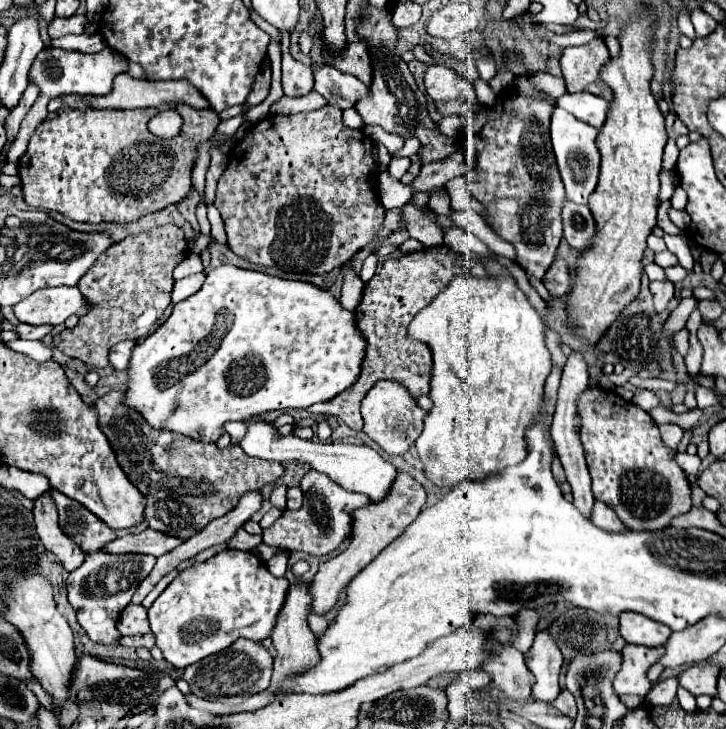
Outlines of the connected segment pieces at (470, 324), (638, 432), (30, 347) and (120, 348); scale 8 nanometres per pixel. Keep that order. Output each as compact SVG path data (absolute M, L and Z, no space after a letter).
M456 277L428 307L424 307L408 327L410 339L424 341L434 355L430 399L432 409L424 417L424 431L416 439L416 449L426 479L440 489L452 489L472 479L482 481L510 465L518 465L528 455L528 429L536 421L544 381L550 375L550 351L544 345L544 321L530 305L512 277L470 279Z
M588 385L586 391L580 393L576 403L578 403L578 415L580 415L580 441L582 441L588 471L592 477L594 499L614 509L620 521L626 523L626 527L632 531L664 529L672 517L690 511L692 507L690 483L684 471L676 465L674 455L664 447L658 433L658 425L644 409L640 409L632 401L622 399L612 389L602 389L600 385Z
M14 339L8 341L6 347L10 347L12 351L20 351L36 361L50 361L52 359L52 349L46 347L42 341L22 341L22 339Z
M122 341L122 343L116 343L112 349L110 349L110 367L116 369L116 371L124 371L128 369L128 363L130 363L130 351L136 343L134 341Z

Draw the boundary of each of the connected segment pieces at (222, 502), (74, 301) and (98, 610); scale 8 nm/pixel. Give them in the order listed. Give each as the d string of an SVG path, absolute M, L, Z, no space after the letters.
M108 391L92 407L98 411L98 425L108 437L120 467L142 495L146 495L146 521L150 529L188 539L212 519L232 511L244 493L278 481L286 471L282 463L248 457L236 445L218 449L214 443L152 429L138 411L122 403L122 395L122 391Z
M44 287L22 299L14 307L20 323L28 325L60 325L72 313L84 315L90 309L78 287Z
M90 553L82 567L72 571L66 579L68 603L74 607L78 623L88 633L94 643L118 645L116 619L120 611L130 603L134 591L152 571L156 559L152 555L110 555L110 553Z

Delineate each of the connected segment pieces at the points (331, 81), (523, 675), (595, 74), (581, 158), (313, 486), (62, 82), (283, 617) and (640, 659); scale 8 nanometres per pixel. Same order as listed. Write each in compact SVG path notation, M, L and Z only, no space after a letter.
M312 63L310 67L316 79L316 91L326 97L328 105L334 105L338 109L350 109L362 95L366 95L366 85L354 79L354 75L346 75L326 63Z
M498 647L498 655L488 657L482 671L494 675L494 685L504 693L506 699L522 703L531 699L534 675L528 671L524 655L514 647Z
M602 37L580 47L566 47L560 57L560 69L570 93L588 91L606 101L612 99L612 89L600 79L600 69L610 61L608 47Z
M556 107L550 123L550 137L552 137L558 171L566 187L566 197L570 197L574 203L588 203L588 197L596 189L598 173L600 173L600 151L596 147L598 129L576 119L568 111Z
M310 469L300 479L300 489L304 493L304 505L300 511L284 511L284 515L262 533L266 545L282 547L288 551L304 551L306 555L326 555L334 551L346 537L350 537L350 511L364 507L366 495L348 491L332 481L328 475Z
M42 49L38 53L36 61L32 63L32 69L30 69L30 75L28 75L28 79L34 81L40 87L40 97L36 101L36 109L30 109L26 113L24 121L20 123L18 139L8 151L8 161L18 163L18 159L26 153L30 133L46 117L46 105L48 105L50 99L56 99L56 97L66 95L66 93L70 93L70 95L108 95L112 91L114 77L120 75L120 73L126 73L126 71L128 71L128 59L118 51L100 51L100 53L94 53L94 55L86 55L86 53L80 53L80 51Z
M294 581L286 593L286 599L284 599L284 605L276 617L276 625L274 625L274 631L272 631L272 643L278 651L276 659L274 659L274 673L272 673L272 687L250 697L246 703L244 703L244 711L254 711L258 707L264 707L268 703L270 697L274 697L274 689L276 685L286 677L286 675L292 675L294 671L306 671L306 667L312 667L312 663L318 661L318 649L316 649L316 637L314 633L310 631L308 627L308 613L310 613L310 607L312 607L312 597L310 597L310 583L304 583L304 581Z
M626 643L622 649L622 669L618 677L614 679L614 691L618 695L640 695L646 697L648 691L652 689L652 683L648 679L648 669L662 659L664 655L664 645L662 647L642 647L642 645L630 645Z

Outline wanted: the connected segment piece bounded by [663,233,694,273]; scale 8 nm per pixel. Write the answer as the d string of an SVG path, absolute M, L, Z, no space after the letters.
M665 233L663 236L667 249L675 254L679 260L679 264L692 273L694 260L691 255L690 247L688 248L688 237L685 234L670 235Z

